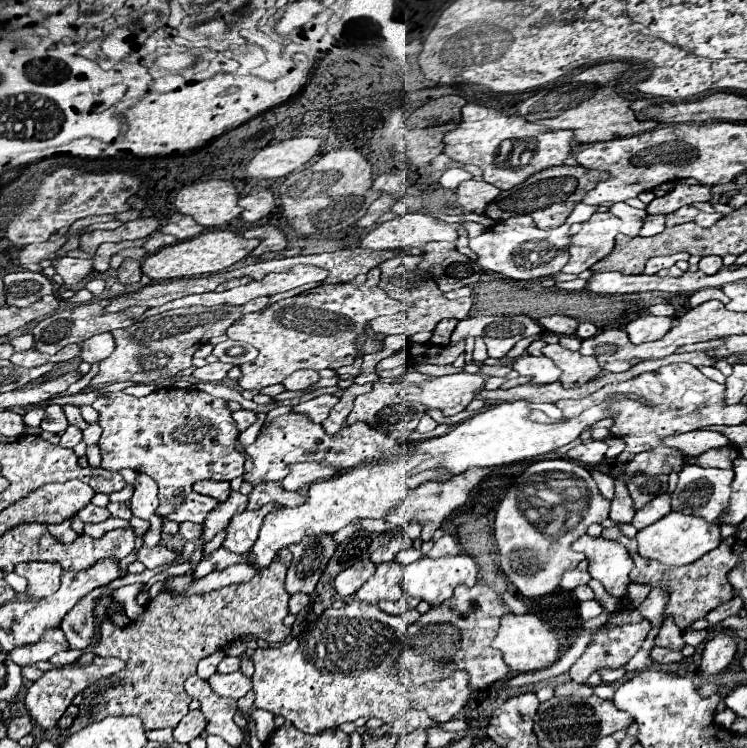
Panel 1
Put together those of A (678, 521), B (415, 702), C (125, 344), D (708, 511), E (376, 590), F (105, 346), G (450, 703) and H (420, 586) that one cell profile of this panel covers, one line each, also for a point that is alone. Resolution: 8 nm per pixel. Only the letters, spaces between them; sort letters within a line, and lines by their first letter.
A
B G
C
D
E
F
H

